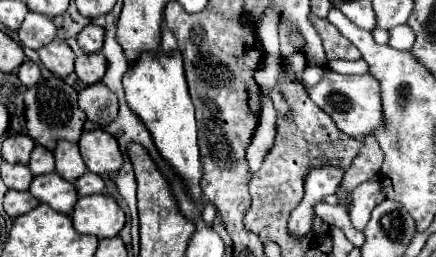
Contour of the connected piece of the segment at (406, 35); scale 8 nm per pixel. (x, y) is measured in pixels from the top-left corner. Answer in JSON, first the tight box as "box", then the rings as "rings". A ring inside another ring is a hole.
{"box":[388,26,414,50],"rings":[[[396,26],[390,30],[388,44],[398,50],[410,50],[414,44],[414,32],[410,26]]]}

